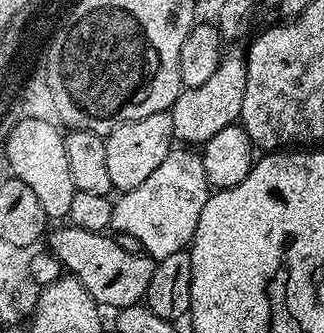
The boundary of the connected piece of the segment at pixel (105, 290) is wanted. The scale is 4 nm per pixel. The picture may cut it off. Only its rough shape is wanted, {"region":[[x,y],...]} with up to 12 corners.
{"region":[[61,224],[48,253],[102,308],[136,306],[154,259]]}

